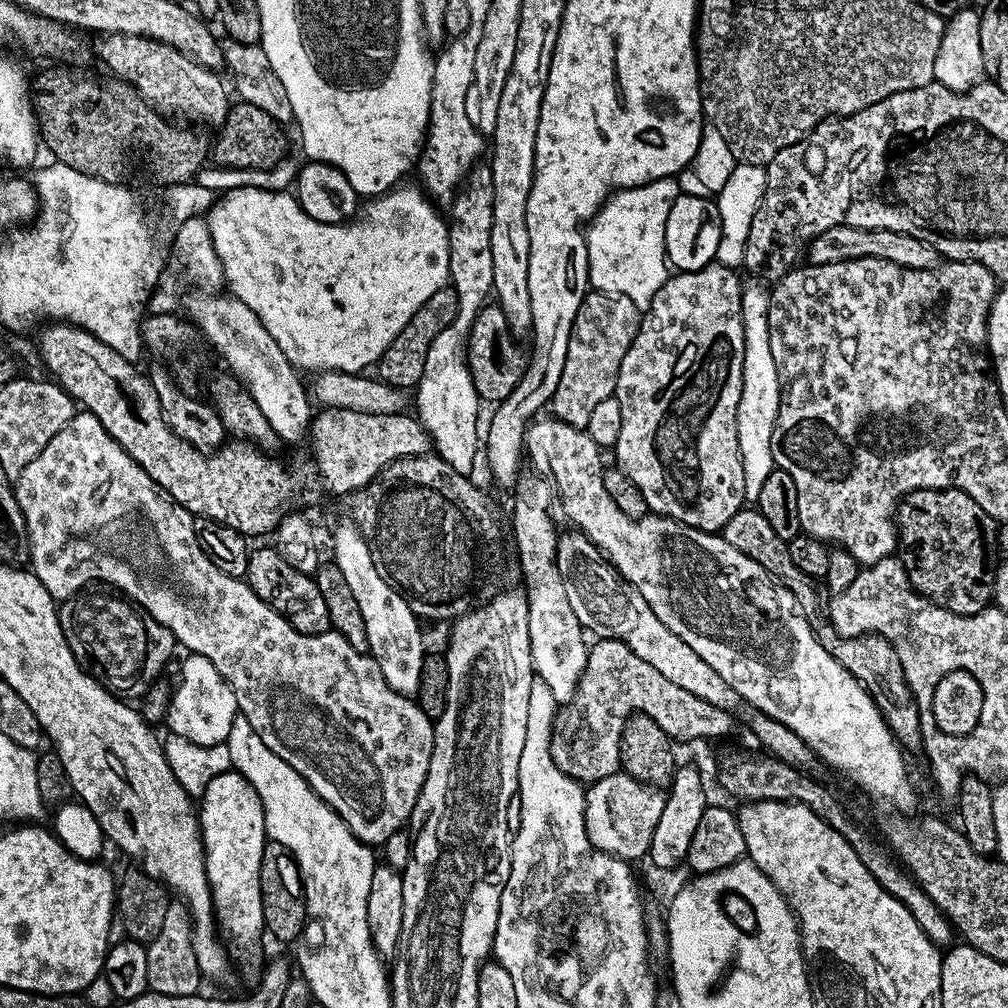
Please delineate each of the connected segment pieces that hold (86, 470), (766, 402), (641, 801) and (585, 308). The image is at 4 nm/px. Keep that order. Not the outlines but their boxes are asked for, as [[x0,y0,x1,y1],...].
[[14,410,433,846],[736,283,780,502],[584,770,666,862],[550,291,641,429]]

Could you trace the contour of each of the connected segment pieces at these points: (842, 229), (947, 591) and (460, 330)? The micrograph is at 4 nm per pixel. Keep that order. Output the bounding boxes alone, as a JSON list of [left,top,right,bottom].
[[806,226,942,270],[895,488,998,615],[414,162,494,474]]

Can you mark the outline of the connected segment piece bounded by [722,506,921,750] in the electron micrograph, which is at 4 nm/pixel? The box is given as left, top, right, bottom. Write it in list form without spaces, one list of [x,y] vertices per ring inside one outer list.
[[[745,506],[736,512],[734,518],[726,522],[722,535],[726,542],[730,542],[730,546],[734,546],[734,550],[742,550],[742,554],[754,558],[758,566],[762,566],[790,589],[796,603],[800,605],[800,611],[807,618],[808,625],[816,629],[816,635],[820,637],[824,649],[854,679],[859,680],[869,692],[875,694],[876,705],[879,706],[880,713],[884,715],[884,720],[888,723],[889,730],[896,735],[896,739],[905,749],[919,749],[921,747],[921,708],[917,706],[916,699],[912,696],[910,686],[906,682],[906,674],[902,670],[902,662],[898,662],[898,654],[892,643],[885,636],[841,634],[832,627],[831,623],[826,622],[822,604],[820,608],[820,592],[816,589],[819,588],[817,581],[811,580],[809,576],[802,574],[802,570],[798,570],[798,566],[794,566],[786,541],[778,538],[778,534],[774,534],[770,522],[766,522],[766,518],[762,518],[762,514],[755,507]]]

